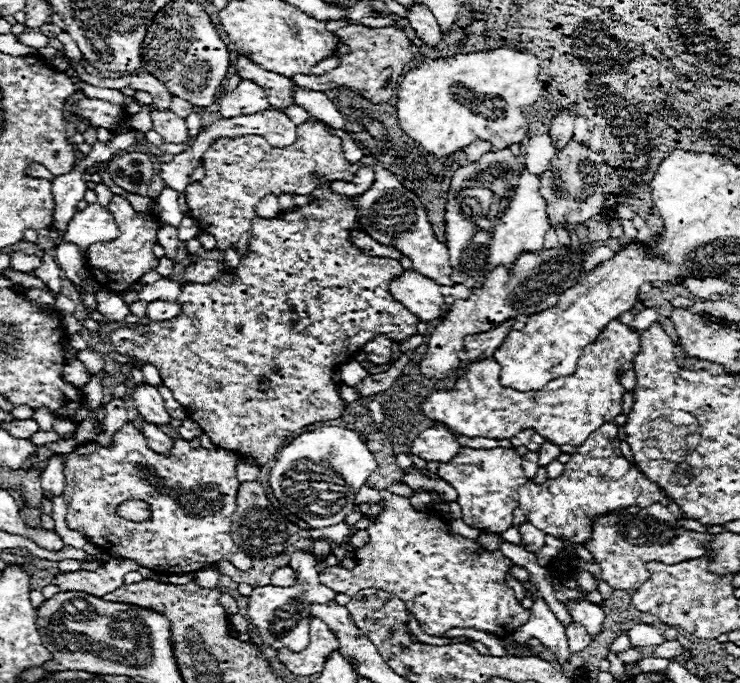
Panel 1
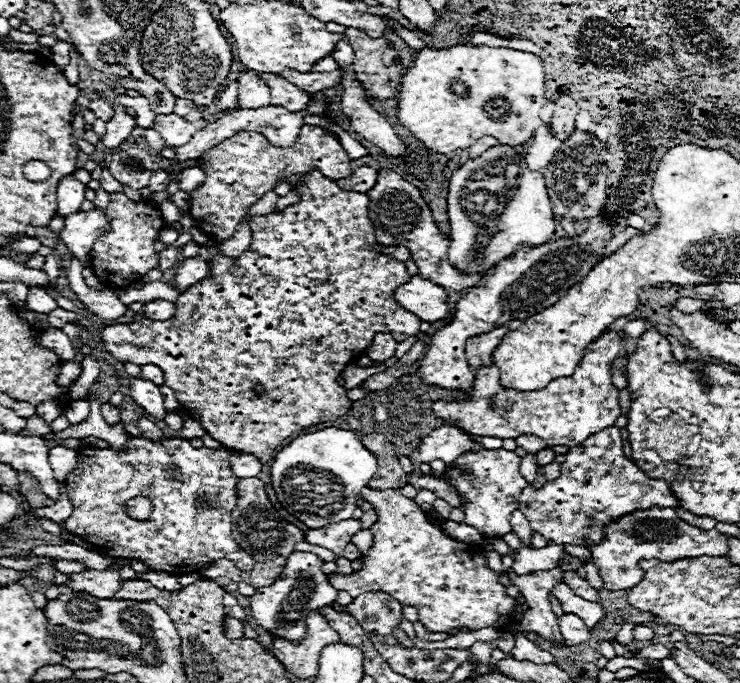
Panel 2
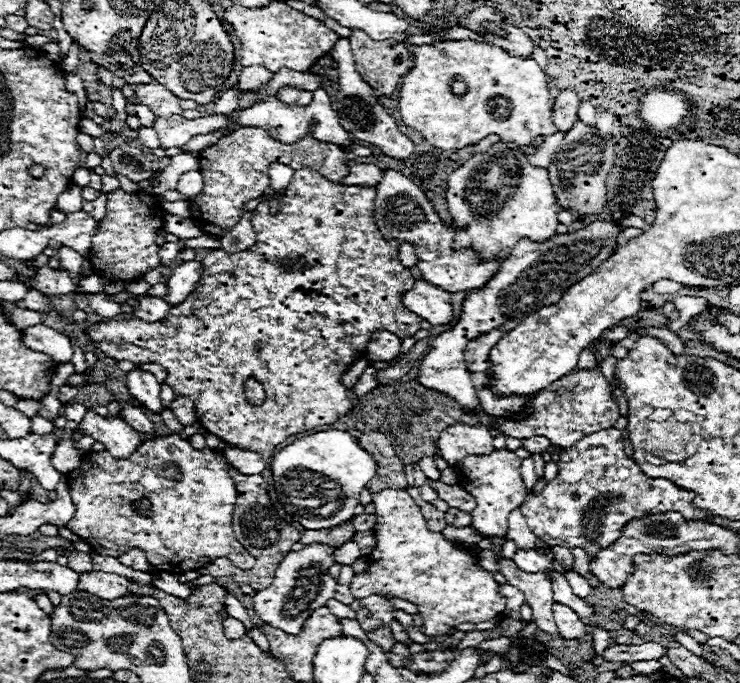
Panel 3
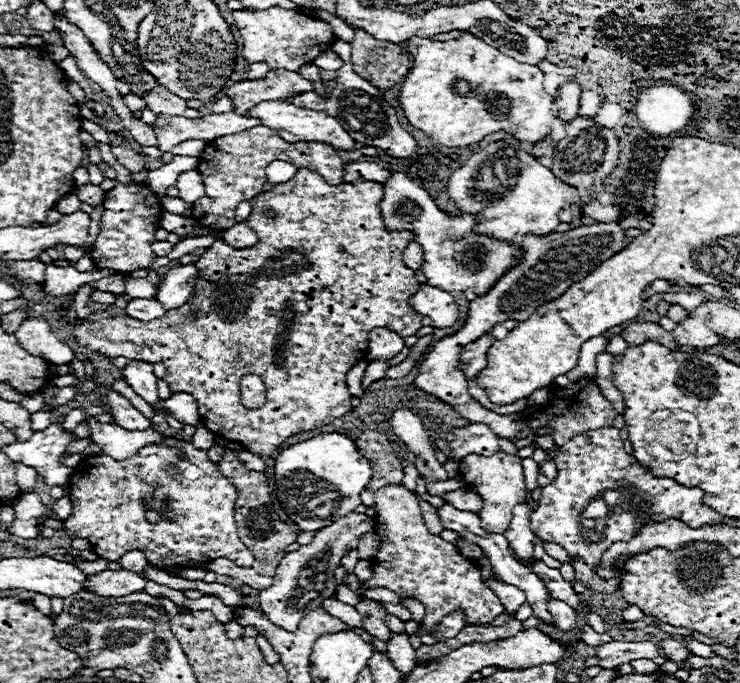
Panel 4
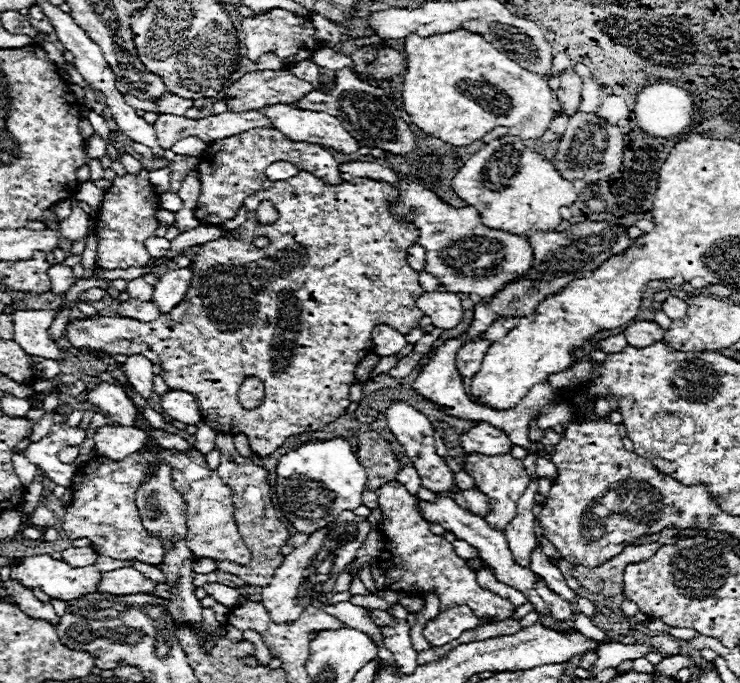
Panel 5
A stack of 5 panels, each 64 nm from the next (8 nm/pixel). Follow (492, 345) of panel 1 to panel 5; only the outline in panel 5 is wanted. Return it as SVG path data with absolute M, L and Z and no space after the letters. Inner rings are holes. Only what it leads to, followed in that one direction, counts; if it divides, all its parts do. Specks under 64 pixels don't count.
M478 340L478 342L466 342L458 352L456 352L456 368L460 372L460 376L472 378L480 366L482 366L482 358L488 350L492 342L490 340Z

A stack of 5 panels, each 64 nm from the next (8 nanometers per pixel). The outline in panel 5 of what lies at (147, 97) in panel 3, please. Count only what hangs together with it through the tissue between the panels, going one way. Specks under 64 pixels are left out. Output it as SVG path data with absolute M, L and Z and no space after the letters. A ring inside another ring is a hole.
M164 94L158 102L158 108L160 108L160 114L176 114L176 116L184 116L188 108L192 108L192 100L186 100L186 98L178 98L176 94Z

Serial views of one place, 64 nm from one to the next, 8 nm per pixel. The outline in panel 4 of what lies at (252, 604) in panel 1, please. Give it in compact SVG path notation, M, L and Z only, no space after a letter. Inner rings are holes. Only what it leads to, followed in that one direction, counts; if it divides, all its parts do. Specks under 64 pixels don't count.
M348 512L346 516L342 516L342 520L336 520L334 524L318 530L310 544L304 544L298 550L288 552L284 556L284 560L280 562L280 566L276 568L272 586L260 590L260 594L258 594L258 606L264 612L264 616L272 624L276 624L288 632L294 632L306 614L306 592L314 592L320 598L332 596L332 592L334 592L332 572L338 566L342 566L344 552L358 548L360 536L370 530L374 530L374 518L370 518L366 514Z

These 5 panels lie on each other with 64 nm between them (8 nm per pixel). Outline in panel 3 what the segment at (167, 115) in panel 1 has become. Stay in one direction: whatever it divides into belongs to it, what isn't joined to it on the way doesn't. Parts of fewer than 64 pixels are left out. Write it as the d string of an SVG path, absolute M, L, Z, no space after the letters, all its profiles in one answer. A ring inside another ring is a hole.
M174 114L170 118L156 118L154 122L154 130L160 138L160 148L164 150L174 146L184 146L196 134L210 134L224 128L230 128L234 132L242 126L236 122L228 122L226 114L214 114L206 118L196 118L196 120L186 120Z

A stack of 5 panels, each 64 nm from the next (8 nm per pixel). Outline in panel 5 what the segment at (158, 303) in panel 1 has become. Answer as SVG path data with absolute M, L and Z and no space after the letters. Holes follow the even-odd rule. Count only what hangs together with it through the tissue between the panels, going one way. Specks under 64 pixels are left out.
M130 298L118 306L118 314L140 320L140 322L150 322L160 316L160 310L152 302L140 302L140 300Z

